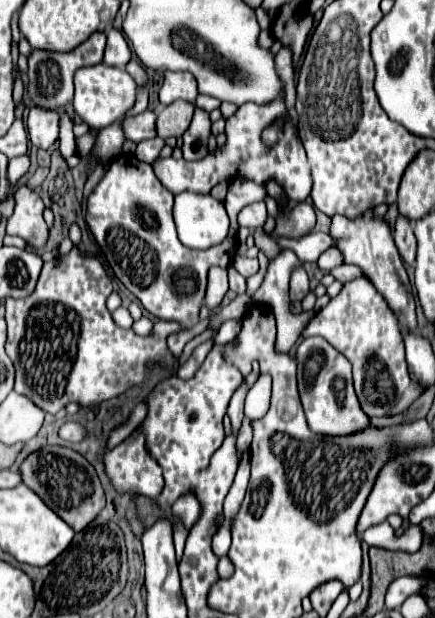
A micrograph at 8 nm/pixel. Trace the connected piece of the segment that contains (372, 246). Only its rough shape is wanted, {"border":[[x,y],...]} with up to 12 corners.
{"border":[[331,219],[345,263],[359,265],[401,329],[413,331],[415,299],[389,225]]}

